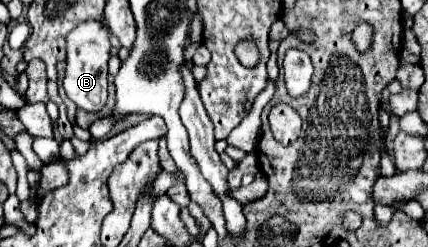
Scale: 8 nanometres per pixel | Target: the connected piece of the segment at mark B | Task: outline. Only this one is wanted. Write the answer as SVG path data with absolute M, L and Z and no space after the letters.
M85 21L85 25L79 25L69 33L67 41L67 69L63 77L63 87L67 97L85 111L101 111L107 101L107 61L111 55L111 43L109 43L109 31L99 21Z

